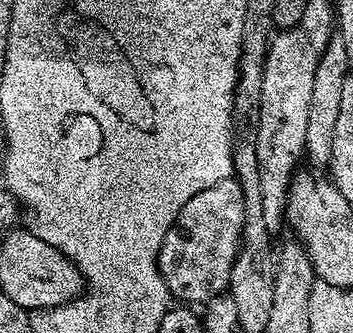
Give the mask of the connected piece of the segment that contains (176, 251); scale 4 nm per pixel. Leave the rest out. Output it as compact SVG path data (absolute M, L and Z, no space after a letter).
M237 177L220 179L220 183L212 187L204 187L180 211L180 215L174 221L174 226L164 235L164 243L158 252L158 270L164 275L164 283L170 288L171 298L182 303L194 303L200 301L207 303L212 298L225 294L230 287L232 275L232 263L238 254L238 245L242 241L242 228L244 227L244 191L240 187Z

